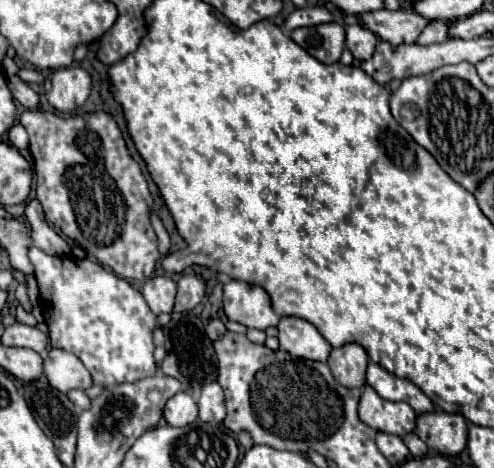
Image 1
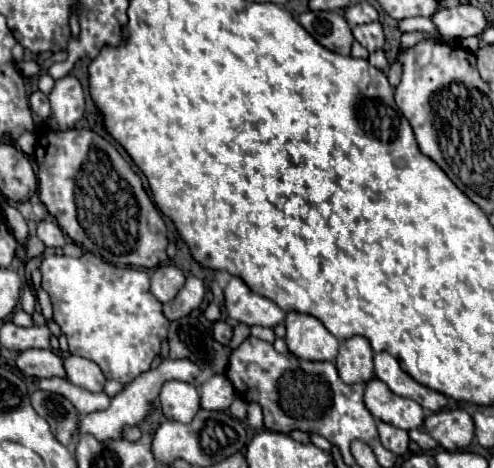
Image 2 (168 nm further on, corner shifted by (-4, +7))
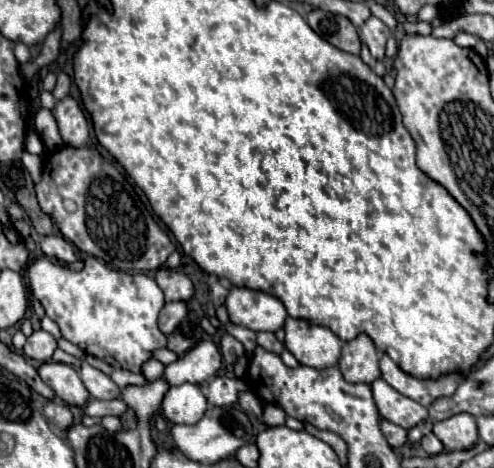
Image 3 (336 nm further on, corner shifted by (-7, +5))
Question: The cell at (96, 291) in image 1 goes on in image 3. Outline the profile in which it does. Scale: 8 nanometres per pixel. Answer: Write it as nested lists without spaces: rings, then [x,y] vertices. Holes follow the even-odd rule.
[[[43,256],[29,266],[29,284],[31,284],[33,296],[43,304],[45,314],[53,322],[57,322],[63,338],[79,346],[85,354],[91,354],[113,368],[119,368],[119,370],[129,368],[129,370],[141,372],[143,362],[147,362],[157,348],[167,346],[167,338],[157,326],[159,310],[165,304],[163,292],[159,290],[157,282],[147,274],[127,274],[127,272],[111,270],[95,256],[87,256],[85,268],[77,272],[77,270],[71,270],[67,264],[53,262],[51,258]]]

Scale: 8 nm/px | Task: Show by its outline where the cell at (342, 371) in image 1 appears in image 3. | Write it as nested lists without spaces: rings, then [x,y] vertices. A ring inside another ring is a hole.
[[[359,334],[343,346],[339,370],[343,378],[351,384],[371,384],[381,376],[377,348],[371,342],[371,338],[367,338],[367,334]]]

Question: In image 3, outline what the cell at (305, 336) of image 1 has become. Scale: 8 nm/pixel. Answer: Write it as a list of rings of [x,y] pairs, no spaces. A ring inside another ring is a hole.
[[[289,316],[285,320],[285,348],[303,366],[329,368],[337,364],[343,340],[327,326]]]

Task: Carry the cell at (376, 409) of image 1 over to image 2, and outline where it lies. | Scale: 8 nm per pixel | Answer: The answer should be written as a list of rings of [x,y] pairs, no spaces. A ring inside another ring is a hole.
[[[372,378],[366,384],[366,394],[364,394],[366,408],[370,414],[382,422],[388,422],[396,428],[402,430],[414,430],[422,426],[424,422],[424,410],[418,402],[410,398],[396,396],[382,380]]]

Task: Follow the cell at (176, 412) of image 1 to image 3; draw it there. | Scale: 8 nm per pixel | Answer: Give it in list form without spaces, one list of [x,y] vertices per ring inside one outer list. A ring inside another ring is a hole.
[[[195,384],[171,386],[163,396],[161,410],[165,418],[173,424],[195,424],[203,418],[207,410],[207,400]]]

